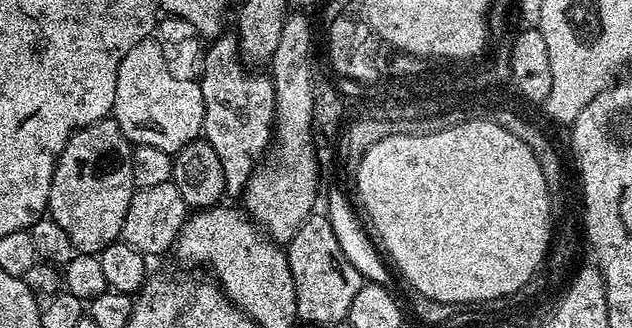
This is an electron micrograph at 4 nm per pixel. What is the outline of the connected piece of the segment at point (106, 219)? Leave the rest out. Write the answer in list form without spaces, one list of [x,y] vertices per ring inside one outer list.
[[[109,116],[75,130],[62,148],[50,184],[47,213],[65,230],[66,236],[70,236],[75,253],[99,256],[111,242],[120,238],[122,224],[126,220],[126,208],[130,208],[134,193],[132,147],[122,128],[118,128],[118,124]]]

